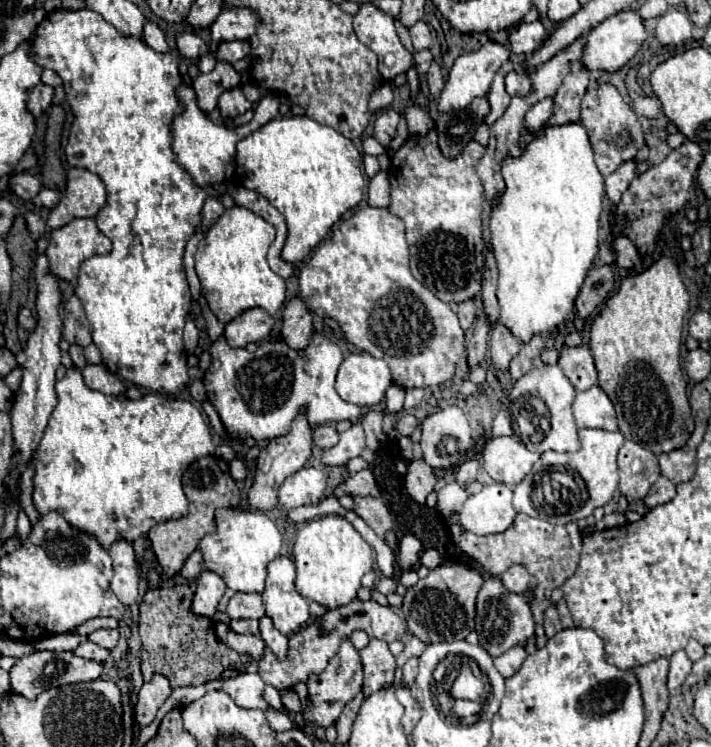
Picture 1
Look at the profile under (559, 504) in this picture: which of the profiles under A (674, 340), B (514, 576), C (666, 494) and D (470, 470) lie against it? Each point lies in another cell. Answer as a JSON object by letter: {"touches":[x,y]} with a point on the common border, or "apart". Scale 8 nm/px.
{"A":{"touches":[622,434]},"B":"apart","C":"apart","D":"apart"}

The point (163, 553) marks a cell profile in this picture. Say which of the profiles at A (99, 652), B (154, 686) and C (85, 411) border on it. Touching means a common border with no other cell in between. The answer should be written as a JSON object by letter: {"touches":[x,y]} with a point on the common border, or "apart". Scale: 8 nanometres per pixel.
{"A":"apart","B":"apart","C":{"touches":[184,494]}}

